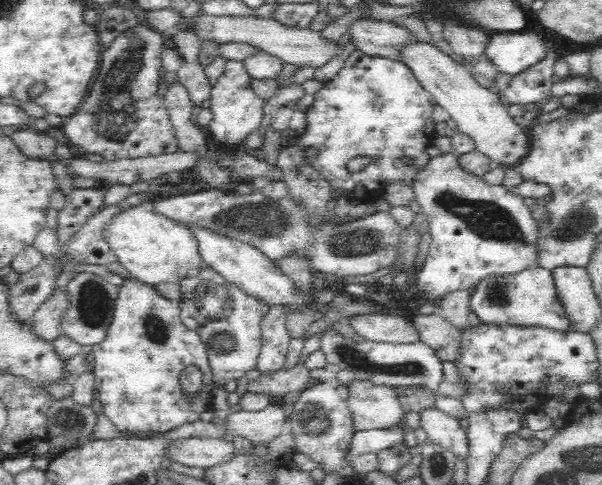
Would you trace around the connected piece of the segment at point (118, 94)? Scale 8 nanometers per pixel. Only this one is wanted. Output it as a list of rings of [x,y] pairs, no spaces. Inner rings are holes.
[[[137,23],[129,31],[117,36],[109,48],[102,49],[100,66],[88,95],[73,116],[61,125],[66,140],[86,154],[99,154],[107,161],[121,158],[145,158],[179,151],[176,130],[170,121],[164,99],[157,95],[159,78],[164,73],[163,50],[170,46],[169,38],[153,27]]]

